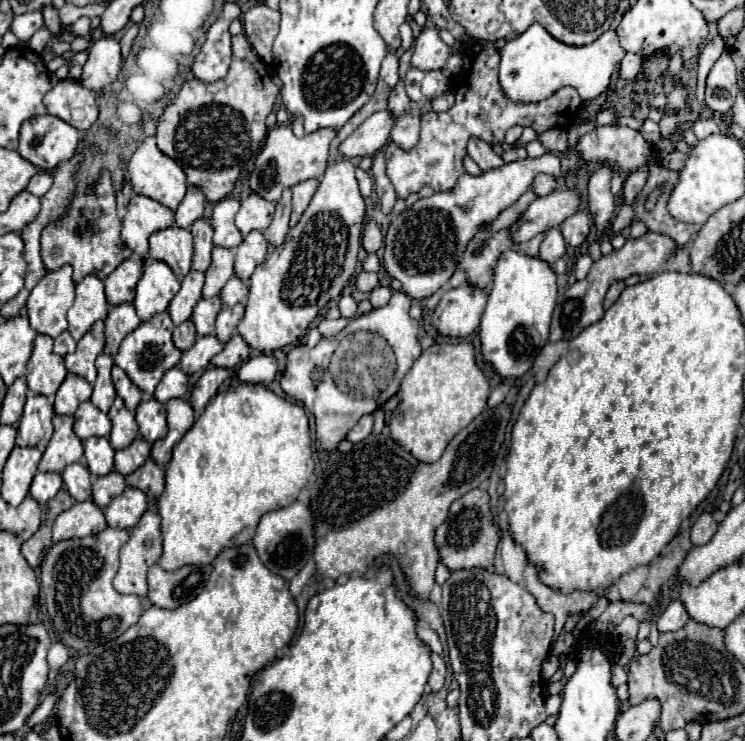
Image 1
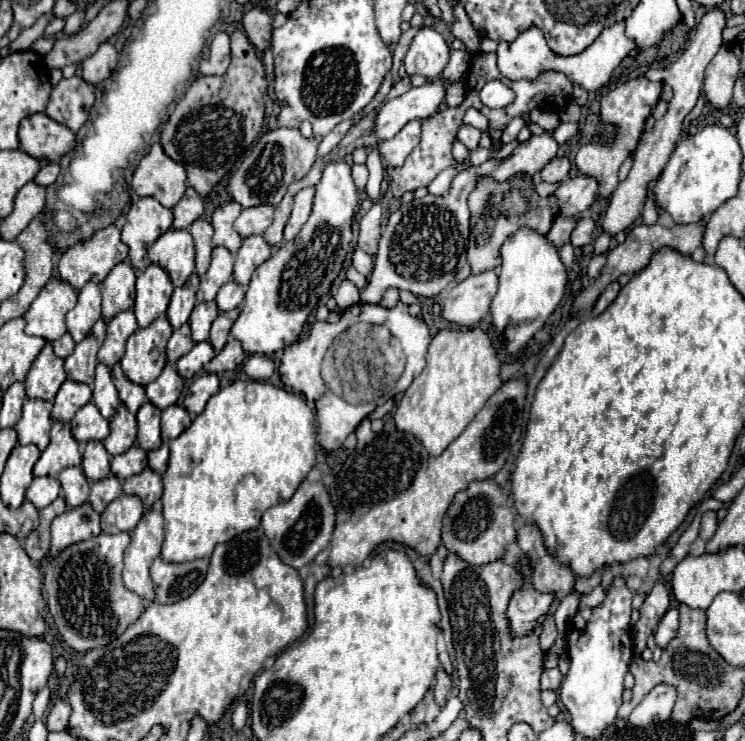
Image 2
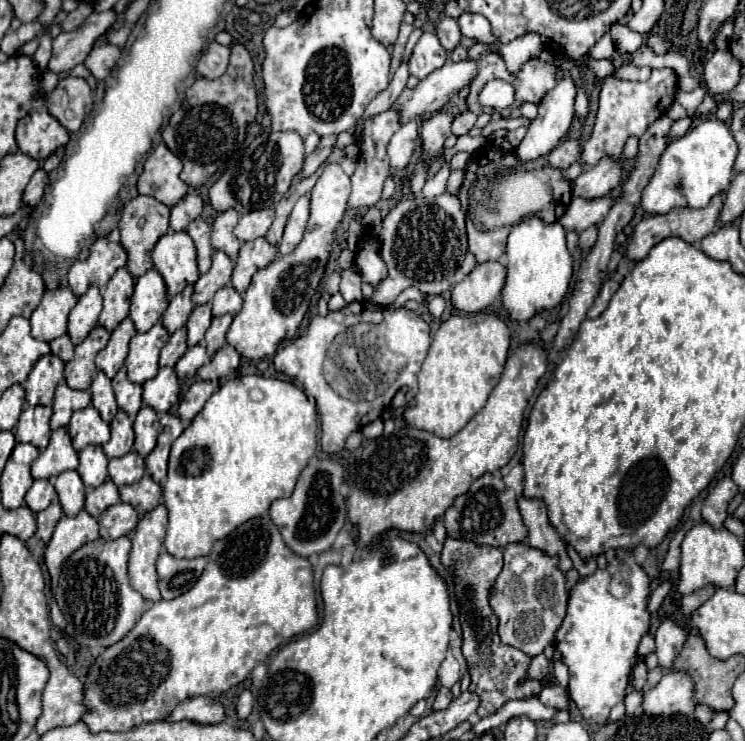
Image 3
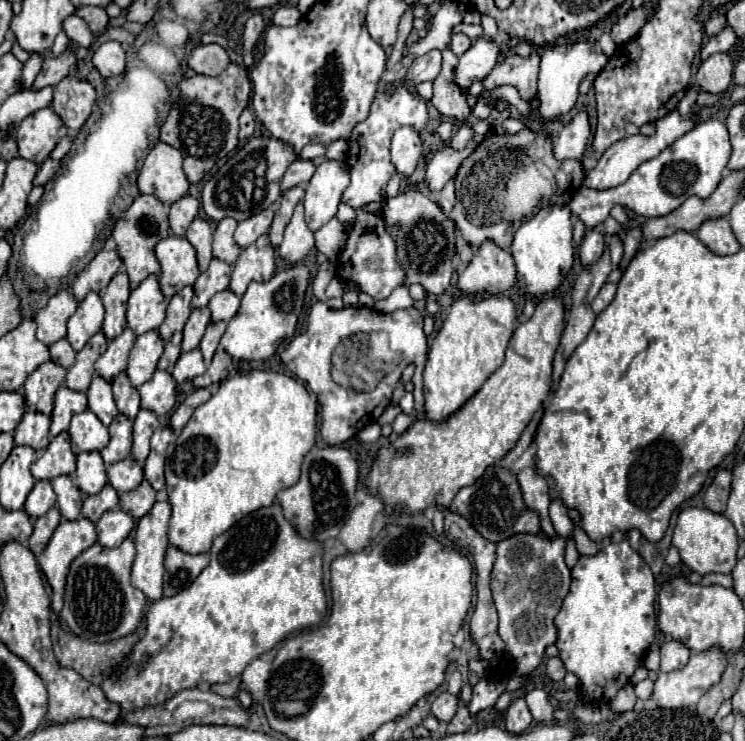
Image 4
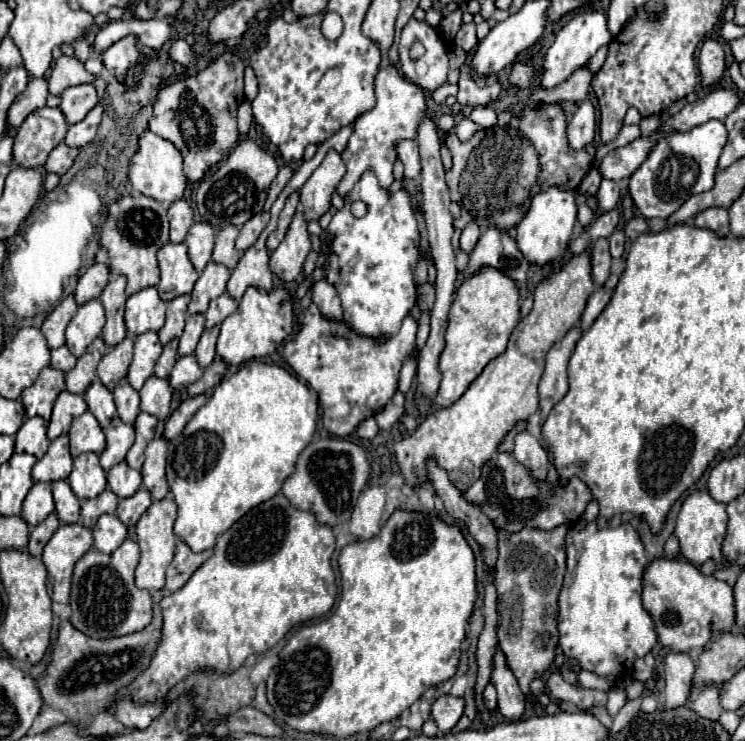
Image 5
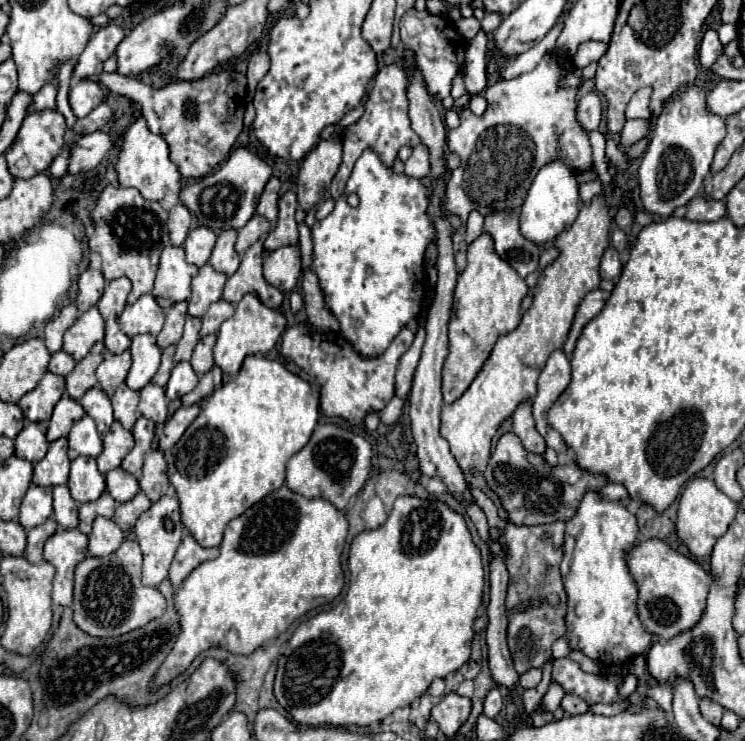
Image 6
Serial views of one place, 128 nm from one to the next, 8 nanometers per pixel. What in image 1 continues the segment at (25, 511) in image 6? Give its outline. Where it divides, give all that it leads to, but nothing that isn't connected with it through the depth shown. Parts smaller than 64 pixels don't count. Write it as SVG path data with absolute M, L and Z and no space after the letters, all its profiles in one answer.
M38 472L38 474L34 476L34 480L32 480L30 496L32 496L40 506L44 506L48 500L52 500L52 498L58 494L60 488L62 488L62 478L60 478L60 474L56 474L56 472L46 472L46 474Z

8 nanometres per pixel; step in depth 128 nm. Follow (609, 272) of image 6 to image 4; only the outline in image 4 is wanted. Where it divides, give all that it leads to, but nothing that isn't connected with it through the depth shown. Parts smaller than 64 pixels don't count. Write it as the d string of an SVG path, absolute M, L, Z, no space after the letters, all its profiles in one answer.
M588 230L584 240L582 240L582 246L580 246L580 262L582 262L582 266L594 264L602 256L604 248L606 248L604 234L600 230Z

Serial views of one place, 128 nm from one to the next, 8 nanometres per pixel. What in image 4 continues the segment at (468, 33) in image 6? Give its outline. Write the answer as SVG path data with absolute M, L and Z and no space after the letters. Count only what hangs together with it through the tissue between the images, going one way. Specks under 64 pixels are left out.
M454 34L452 36L452 42L450 42L450 48L452 48L454 54L460 56L460 54L464 54L470 48L470 44L472 42L470 42L470 38L466 34Z

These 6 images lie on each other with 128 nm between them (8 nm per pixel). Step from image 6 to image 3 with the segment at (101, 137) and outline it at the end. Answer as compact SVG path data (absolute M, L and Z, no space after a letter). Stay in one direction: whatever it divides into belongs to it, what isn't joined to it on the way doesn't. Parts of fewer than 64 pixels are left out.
M38 168L32 176L32 180L28 182L26 190L24 190L24 204L30 204L30 206L36 206L38 200L42 198L44 194L44 188L48 184L48 172L44 172L42 168Z

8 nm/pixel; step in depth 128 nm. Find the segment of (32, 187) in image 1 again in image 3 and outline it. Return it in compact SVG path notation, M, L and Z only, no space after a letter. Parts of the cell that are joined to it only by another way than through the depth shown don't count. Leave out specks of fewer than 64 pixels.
M60 146L60 148L58 148L54 154L52 154L52 156L48 156L48 158L46 158L42 168L44 168L46 172L52 172L54 168L58 168L58 164L62 162L62 158L64 158L64 146Z

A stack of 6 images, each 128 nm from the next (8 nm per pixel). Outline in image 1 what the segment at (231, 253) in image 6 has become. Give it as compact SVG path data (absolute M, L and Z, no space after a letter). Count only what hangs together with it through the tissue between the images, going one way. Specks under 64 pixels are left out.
M224 198L214 206L212 228L214 228L214 246L236 248L242 242L242 234L234 224L234 216L240 208L240 202L234 198Z

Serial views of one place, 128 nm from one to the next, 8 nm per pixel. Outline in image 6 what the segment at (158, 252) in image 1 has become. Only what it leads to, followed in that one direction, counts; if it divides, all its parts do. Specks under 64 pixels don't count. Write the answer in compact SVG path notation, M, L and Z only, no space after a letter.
M166 246L160 256L160 268L152 296L164 310L168 310L172 304L188 300L190 282L196 274L198 266L192 266L184 260L182 246Z

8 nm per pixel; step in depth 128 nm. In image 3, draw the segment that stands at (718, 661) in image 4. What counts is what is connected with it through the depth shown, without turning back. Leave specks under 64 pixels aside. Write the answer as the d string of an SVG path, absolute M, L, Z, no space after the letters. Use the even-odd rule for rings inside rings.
M650 633L643 636L638 646L638 655L646 658L651 653L655 652L655 650L656 646L654 637ZM668 672L656 684L656 688L644 694L642 708L650 716L668 716L682 714L694 718L696 700L694 700L694 680L688 672Z

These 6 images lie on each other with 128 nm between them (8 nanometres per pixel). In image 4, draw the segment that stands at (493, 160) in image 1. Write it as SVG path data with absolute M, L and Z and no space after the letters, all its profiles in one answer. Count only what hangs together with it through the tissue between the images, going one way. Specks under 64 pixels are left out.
M446 48L442 52L444 62L442 62L442 72L434 80L434 98L432 104L434 108L446 116L464 122L470 116L470 106L466 102L466 96L462 94L460 86L454 82L454 68L456 68L456 54Z

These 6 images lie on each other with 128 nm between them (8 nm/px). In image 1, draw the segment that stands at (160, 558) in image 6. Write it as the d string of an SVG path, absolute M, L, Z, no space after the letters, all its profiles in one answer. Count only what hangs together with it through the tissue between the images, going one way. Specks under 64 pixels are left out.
M148 510L130 530L130 540L120 550L120 570L114 578L114 588L120 594L136 594L140 598L146 598L146 572L160 558L160 554L160 516Z

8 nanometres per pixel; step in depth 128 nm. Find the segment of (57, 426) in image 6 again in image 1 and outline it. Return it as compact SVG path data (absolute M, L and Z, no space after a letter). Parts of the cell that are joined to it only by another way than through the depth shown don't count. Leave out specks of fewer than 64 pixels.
M68 374L56 392L54 412L64 414L64 416L72 416L84 400L90 400L90 396L92 396L92 384L88 384L80 376Z

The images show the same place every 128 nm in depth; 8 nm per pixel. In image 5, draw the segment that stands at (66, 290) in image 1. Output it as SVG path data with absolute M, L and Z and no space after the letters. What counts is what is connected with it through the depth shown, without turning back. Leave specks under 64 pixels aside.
M66 296L66 298L48 314L48 318L44 320L44 324L42 324L40 330L42 330L42 334L44 334L44 338L46 338L46 342L48 342L50 348L60 348L60 346L64 346L64 332L66 332L68 322L70 322L72 316L76 314L76 310L78 310L76 300L74 300L72 296Z

